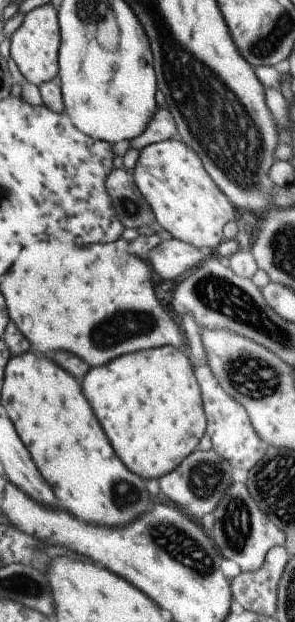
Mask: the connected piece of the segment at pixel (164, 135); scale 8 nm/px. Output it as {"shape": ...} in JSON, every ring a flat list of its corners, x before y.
{"shape":[[167,108,157,109,141,135,129,140,130,148,140,150,145,146,176,138,176,125]]}

